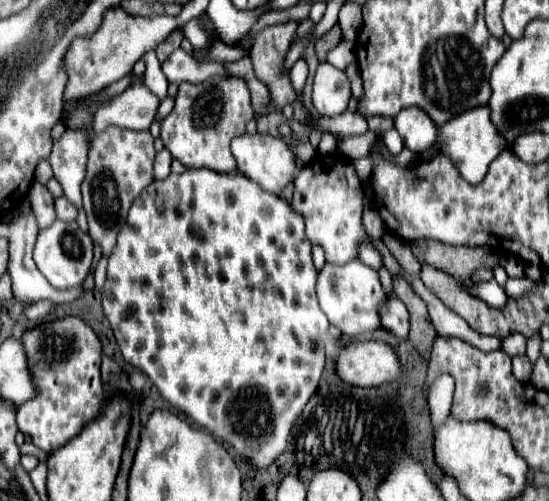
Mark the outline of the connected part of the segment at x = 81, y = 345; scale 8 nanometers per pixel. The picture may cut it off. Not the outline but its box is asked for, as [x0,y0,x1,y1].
[17,317,103,453]

